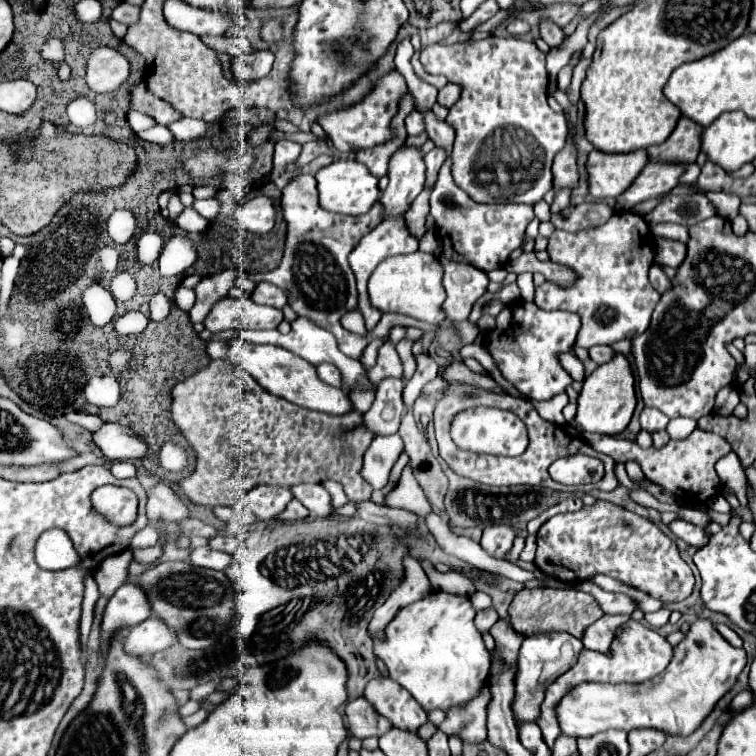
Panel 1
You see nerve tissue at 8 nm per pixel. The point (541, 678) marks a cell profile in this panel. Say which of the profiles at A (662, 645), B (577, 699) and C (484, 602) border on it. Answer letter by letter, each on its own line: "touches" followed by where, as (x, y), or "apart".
A: touches (554, 679)
B: apart
C: apart

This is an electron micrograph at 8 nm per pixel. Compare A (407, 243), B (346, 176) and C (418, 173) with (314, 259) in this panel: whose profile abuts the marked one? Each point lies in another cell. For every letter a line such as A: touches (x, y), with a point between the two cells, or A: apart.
A: touches (350, 265)
B: touches (337, 212)
C: touches (380, 209)

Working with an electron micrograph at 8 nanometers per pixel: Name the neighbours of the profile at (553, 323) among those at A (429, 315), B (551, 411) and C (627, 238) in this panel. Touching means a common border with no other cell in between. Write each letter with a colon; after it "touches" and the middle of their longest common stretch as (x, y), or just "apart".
A: apart
B: touches (547, 399)
C: touches (566, 311)

